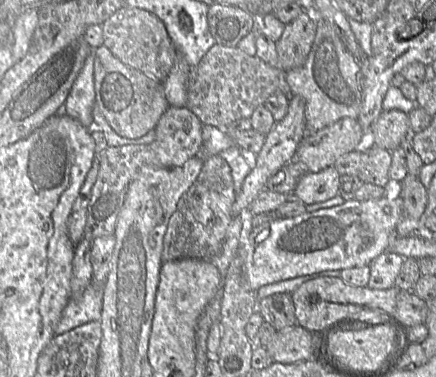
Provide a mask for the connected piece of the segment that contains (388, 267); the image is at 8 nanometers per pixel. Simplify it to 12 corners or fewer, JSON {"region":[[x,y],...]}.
{"region":[[390,251],[369,264],[367,286],[394,287],[404,259]]}

